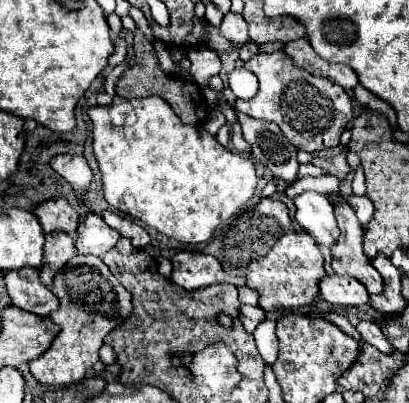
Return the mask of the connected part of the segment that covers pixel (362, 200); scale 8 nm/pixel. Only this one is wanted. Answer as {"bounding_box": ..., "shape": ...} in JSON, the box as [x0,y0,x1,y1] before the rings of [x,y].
{"bounding_box":[350,195,374,225],"shape":[[[350,195],[350,205],[354,205],[356,209],[356,215],[360,219],[362,225],[366,225],[370,219],[372,219],[372,213],[374,213],[374,205],[368,197],[356,197],[356,195]]]}

